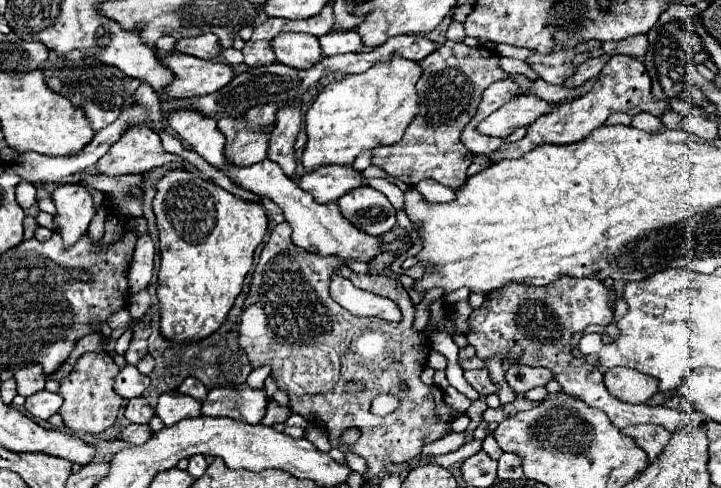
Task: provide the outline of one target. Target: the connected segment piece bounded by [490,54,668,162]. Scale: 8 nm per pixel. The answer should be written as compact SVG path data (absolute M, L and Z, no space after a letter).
M616 54L610 58L610 62L606 64L594 88L588 94L572 102L566 100L566 102L556 104L552 112L544 114L542 118L538 118L538 122L530 124L527 134L521 140L515 143L503 143L496 152L492 153L490 161L499 162L503 159L519 158L534 149L537 144L546 144L546 142L570 144L570 142L584 140L596 126L602 126L612 112L626 112L626 114L650 112L654 116L660 116L666 110L668 110L666 102L658 102L650 92L650 76L646 74L642 60L626 56L626 54Z

